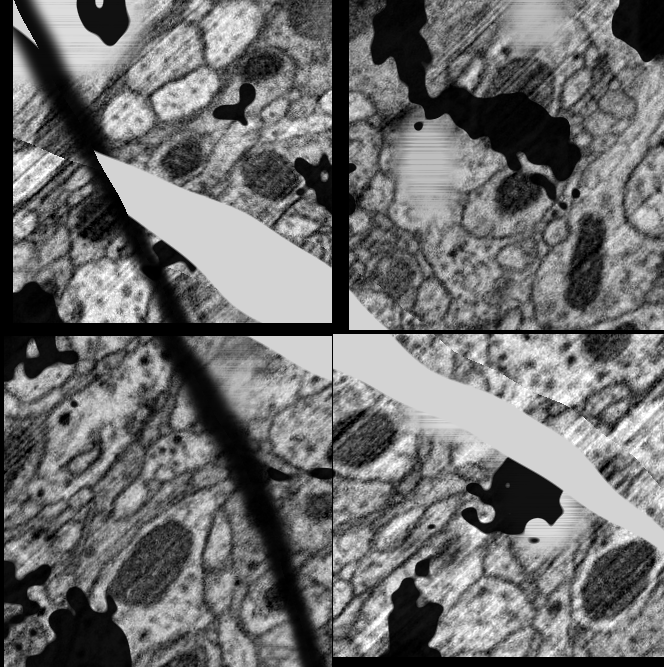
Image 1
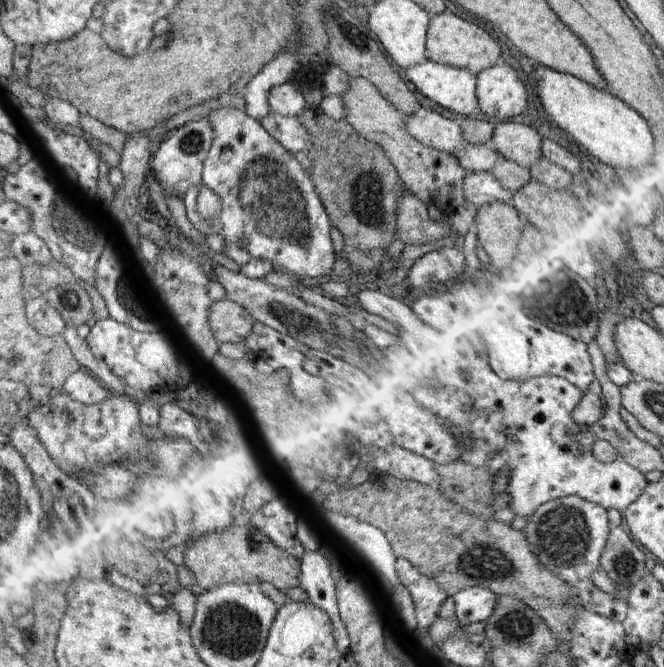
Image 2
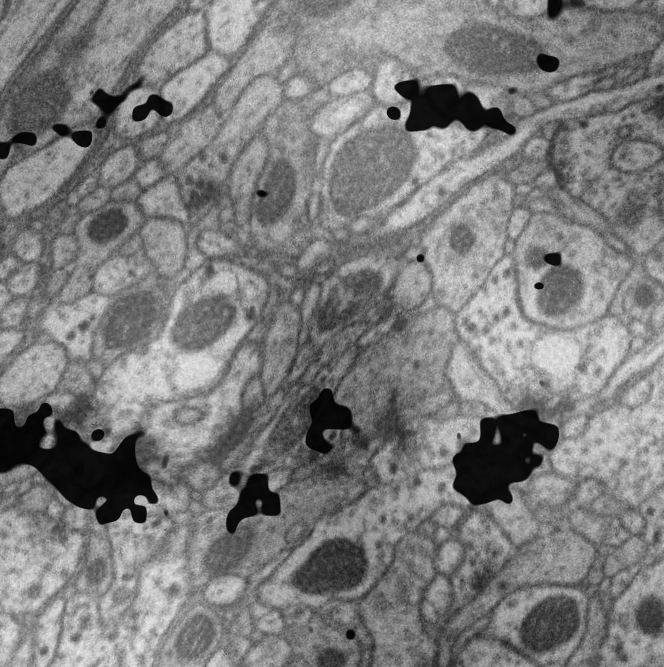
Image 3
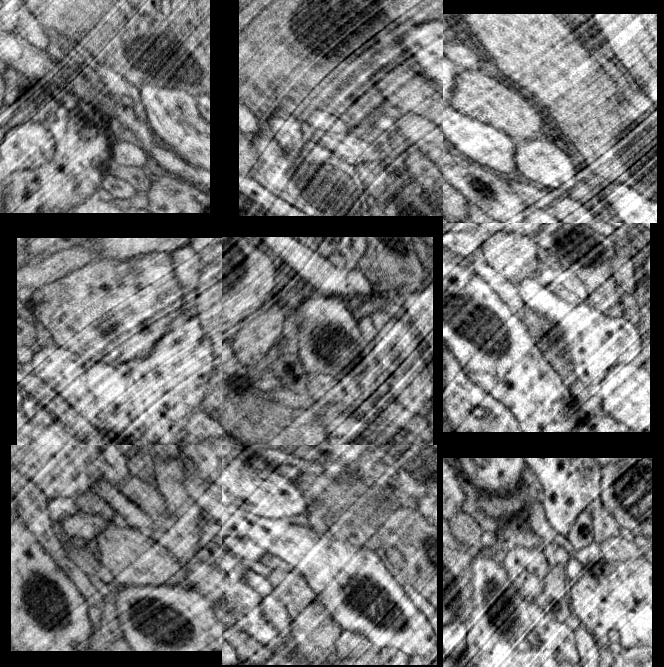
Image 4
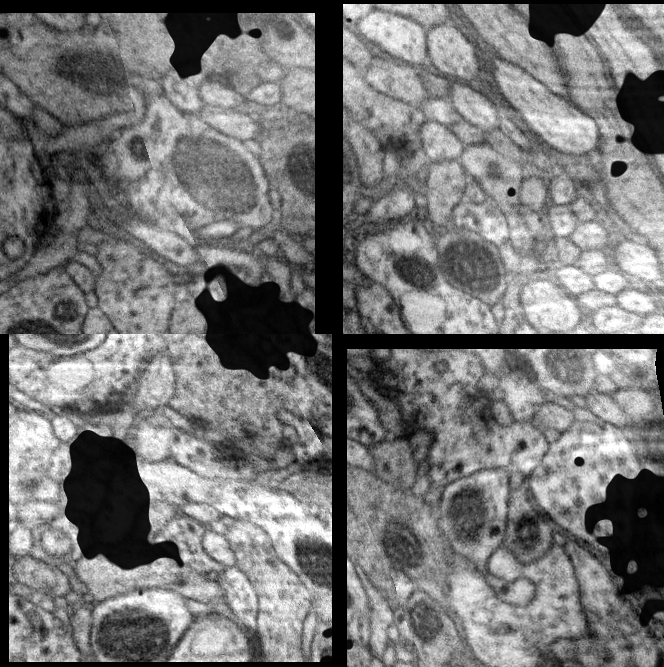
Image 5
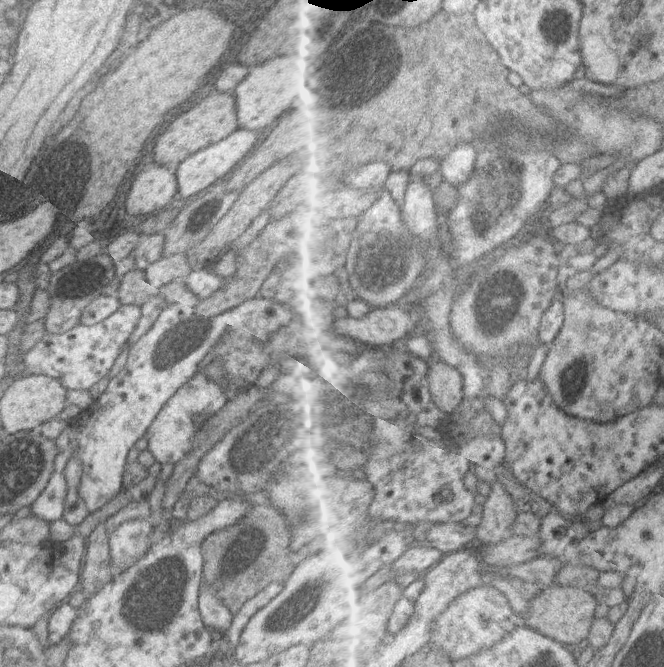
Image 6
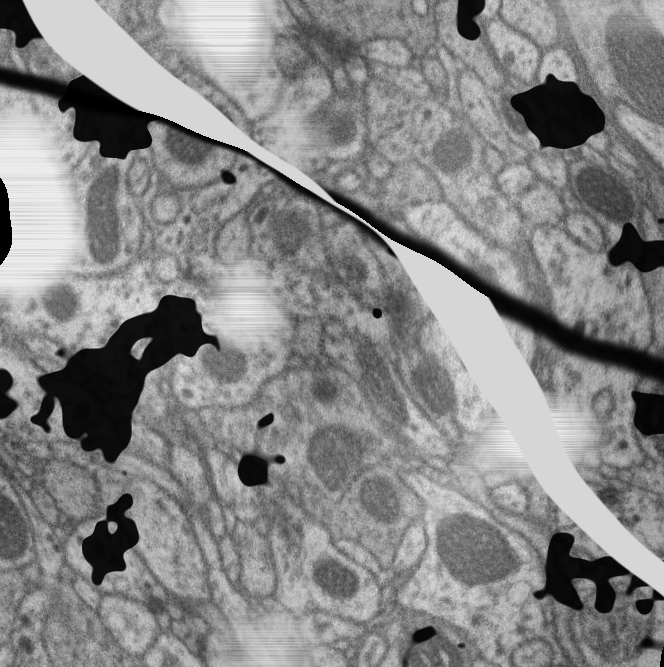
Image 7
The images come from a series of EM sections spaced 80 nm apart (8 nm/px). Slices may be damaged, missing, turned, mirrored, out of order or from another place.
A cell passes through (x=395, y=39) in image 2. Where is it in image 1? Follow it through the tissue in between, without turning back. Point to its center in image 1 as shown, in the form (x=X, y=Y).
(x=226, y=30)

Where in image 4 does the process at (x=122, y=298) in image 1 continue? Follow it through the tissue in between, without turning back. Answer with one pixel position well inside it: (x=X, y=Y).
(x=597, y=343)

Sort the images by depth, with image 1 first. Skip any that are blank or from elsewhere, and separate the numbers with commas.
1, 7, 6, 4, 3, 5, 2

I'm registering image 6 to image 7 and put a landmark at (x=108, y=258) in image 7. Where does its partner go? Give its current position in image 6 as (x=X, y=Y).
(x=566, y=408)

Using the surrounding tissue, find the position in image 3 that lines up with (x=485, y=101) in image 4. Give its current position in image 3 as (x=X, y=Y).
(x=176, y=46)

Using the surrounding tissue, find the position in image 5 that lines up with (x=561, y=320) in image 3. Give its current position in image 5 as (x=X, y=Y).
(x=65, y=348)

